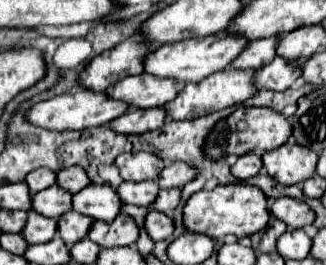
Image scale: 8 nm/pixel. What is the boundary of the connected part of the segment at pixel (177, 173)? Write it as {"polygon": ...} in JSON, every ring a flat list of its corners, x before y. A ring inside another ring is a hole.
{"polygon":[[170,164,160,172,158,184,160,188,186,186,192,178,196,178,196,168,188,168,188,164]]}

